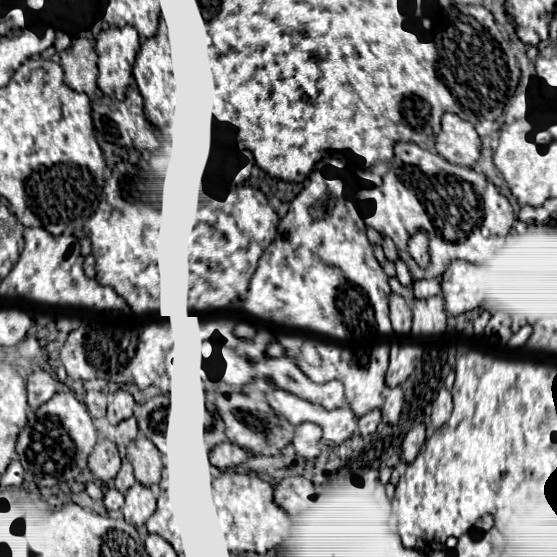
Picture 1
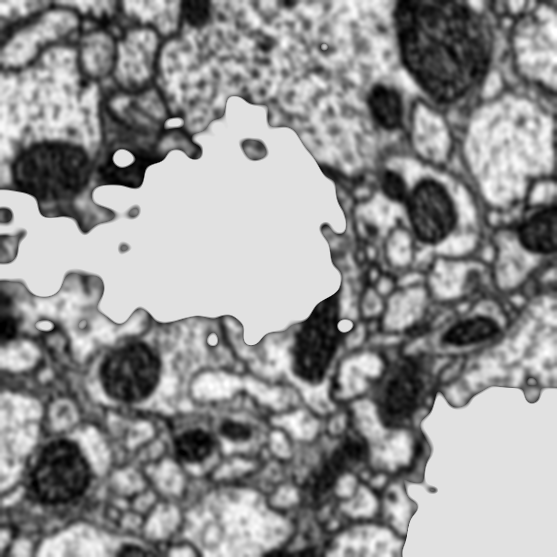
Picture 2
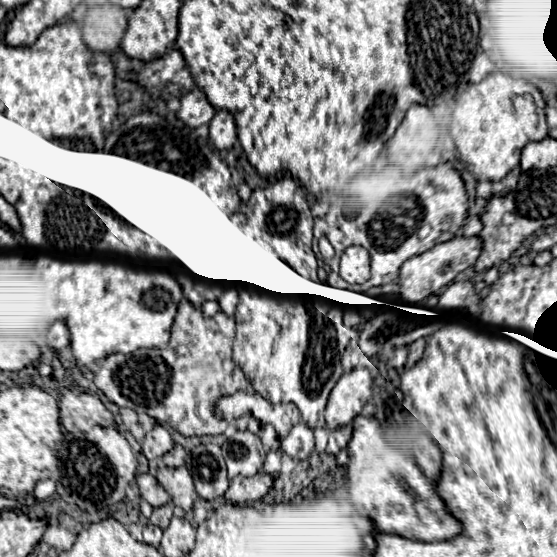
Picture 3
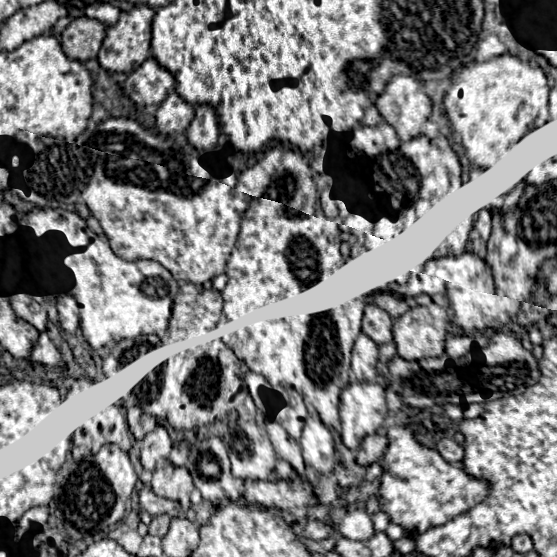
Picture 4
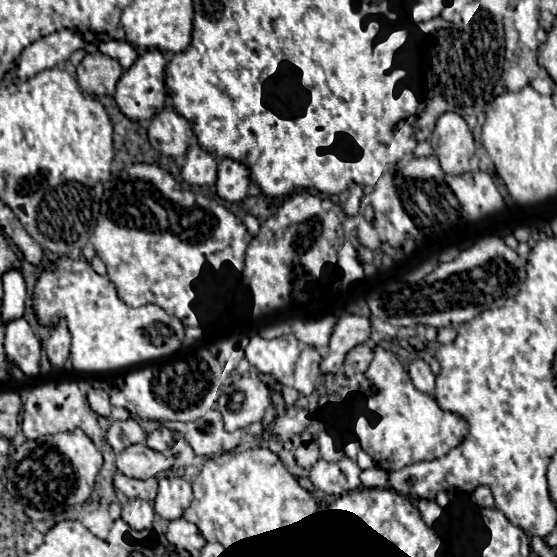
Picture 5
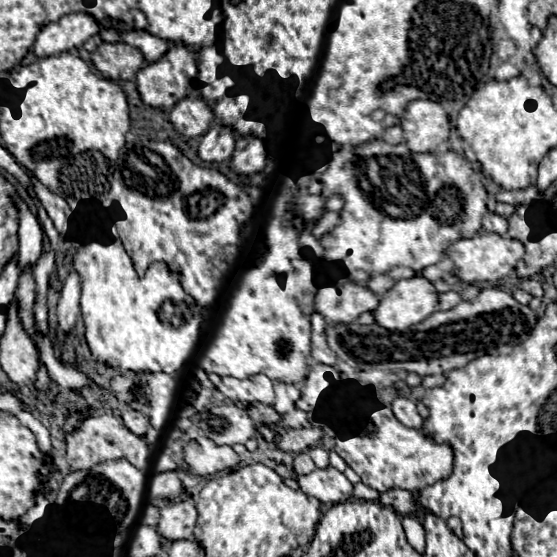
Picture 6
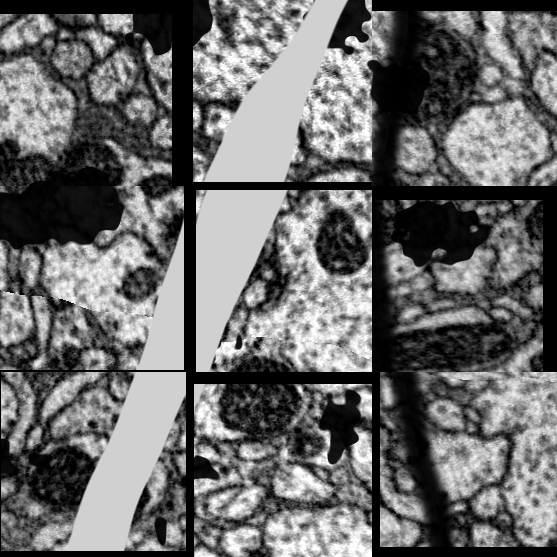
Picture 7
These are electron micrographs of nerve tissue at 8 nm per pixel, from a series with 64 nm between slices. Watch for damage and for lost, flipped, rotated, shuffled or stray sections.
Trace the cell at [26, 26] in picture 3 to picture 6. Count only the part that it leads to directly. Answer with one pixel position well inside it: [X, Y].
[69, 34]

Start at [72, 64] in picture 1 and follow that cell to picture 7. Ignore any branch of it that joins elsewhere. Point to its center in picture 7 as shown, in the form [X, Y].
[73, 59]

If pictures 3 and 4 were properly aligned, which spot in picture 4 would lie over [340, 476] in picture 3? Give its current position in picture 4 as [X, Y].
[375, 491]

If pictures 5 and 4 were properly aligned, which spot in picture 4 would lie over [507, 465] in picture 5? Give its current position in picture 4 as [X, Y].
[542, 511]

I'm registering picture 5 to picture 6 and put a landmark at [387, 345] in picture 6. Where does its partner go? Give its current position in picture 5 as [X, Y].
[407, 297]

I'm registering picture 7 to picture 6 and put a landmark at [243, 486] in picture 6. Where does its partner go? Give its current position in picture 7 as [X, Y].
[321, 519]

